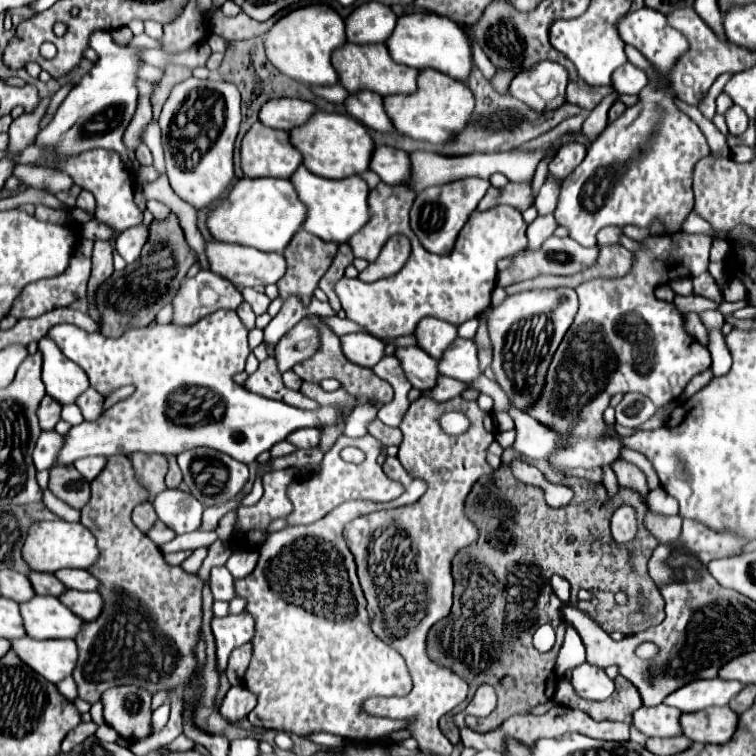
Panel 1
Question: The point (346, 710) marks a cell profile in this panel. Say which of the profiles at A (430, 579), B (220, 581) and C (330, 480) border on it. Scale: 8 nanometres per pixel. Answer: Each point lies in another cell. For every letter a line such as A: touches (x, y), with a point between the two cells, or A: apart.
A: touches (366, 607)
B: touches (235, 588)
C: touches (335, 508)

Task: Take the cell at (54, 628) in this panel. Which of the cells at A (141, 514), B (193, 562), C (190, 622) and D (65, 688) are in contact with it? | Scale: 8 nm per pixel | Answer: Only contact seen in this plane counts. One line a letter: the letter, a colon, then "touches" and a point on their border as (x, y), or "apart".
A: apart
B: apart
C: touches (81, 631)
D: apart

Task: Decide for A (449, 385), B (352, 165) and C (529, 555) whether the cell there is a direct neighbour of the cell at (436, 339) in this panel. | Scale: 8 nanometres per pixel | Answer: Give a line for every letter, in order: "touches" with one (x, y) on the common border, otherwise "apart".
A: apart
B: apart
C: apart

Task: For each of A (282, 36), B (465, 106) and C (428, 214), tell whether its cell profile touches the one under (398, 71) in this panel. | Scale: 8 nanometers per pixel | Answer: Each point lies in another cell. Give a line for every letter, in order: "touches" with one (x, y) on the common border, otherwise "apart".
A: touches (332, 63)
B: touches (407, 93)
C: apart

